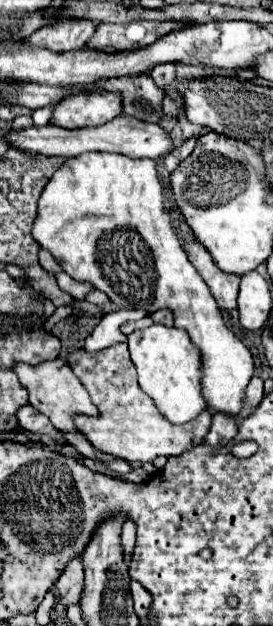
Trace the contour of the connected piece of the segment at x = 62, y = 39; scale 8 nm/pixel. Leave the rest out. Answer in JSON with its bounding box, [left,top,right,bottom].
[30,19,98,51]

